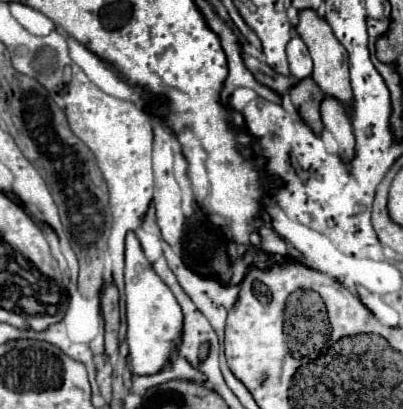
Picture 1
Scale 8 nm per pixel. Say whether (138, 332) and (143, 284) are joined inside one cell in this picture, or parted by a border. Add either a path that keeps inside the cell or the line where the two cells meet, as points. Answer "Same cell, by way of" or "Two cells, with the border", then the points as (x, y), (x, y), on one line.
Same cell, by way of (142, 308)

